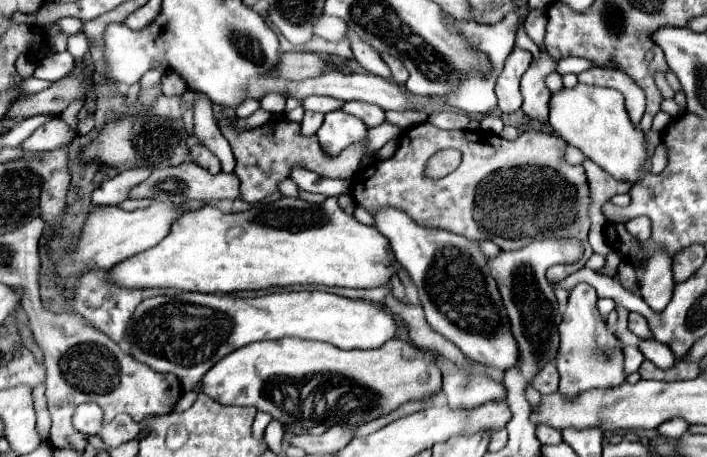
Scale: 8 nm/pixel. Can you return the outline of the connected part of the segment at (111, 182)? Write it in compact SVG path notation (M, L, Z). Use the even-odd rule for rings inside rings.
M144 167L118 173L114 179L108 179L98 187L98 201L120 205L122 201L128 199L128 189L134 189L136 185L140 185L142 177L148 177L148 175L150 171Z

